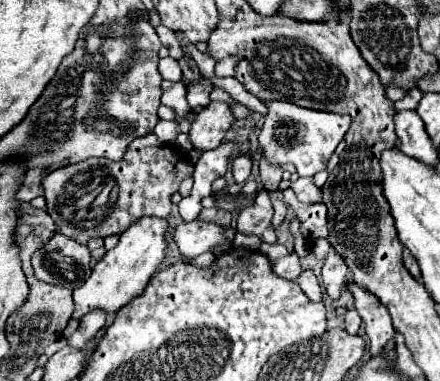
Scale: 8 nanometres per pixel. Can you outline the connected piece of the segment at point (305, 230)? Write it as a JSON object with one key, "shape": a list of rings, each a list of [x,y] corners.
{"shape":[[[291,189],[283,191],[283,199],[301,221],[301,235],[307,243],[327,237],[327,207],[323,203],[301,203]]]}

